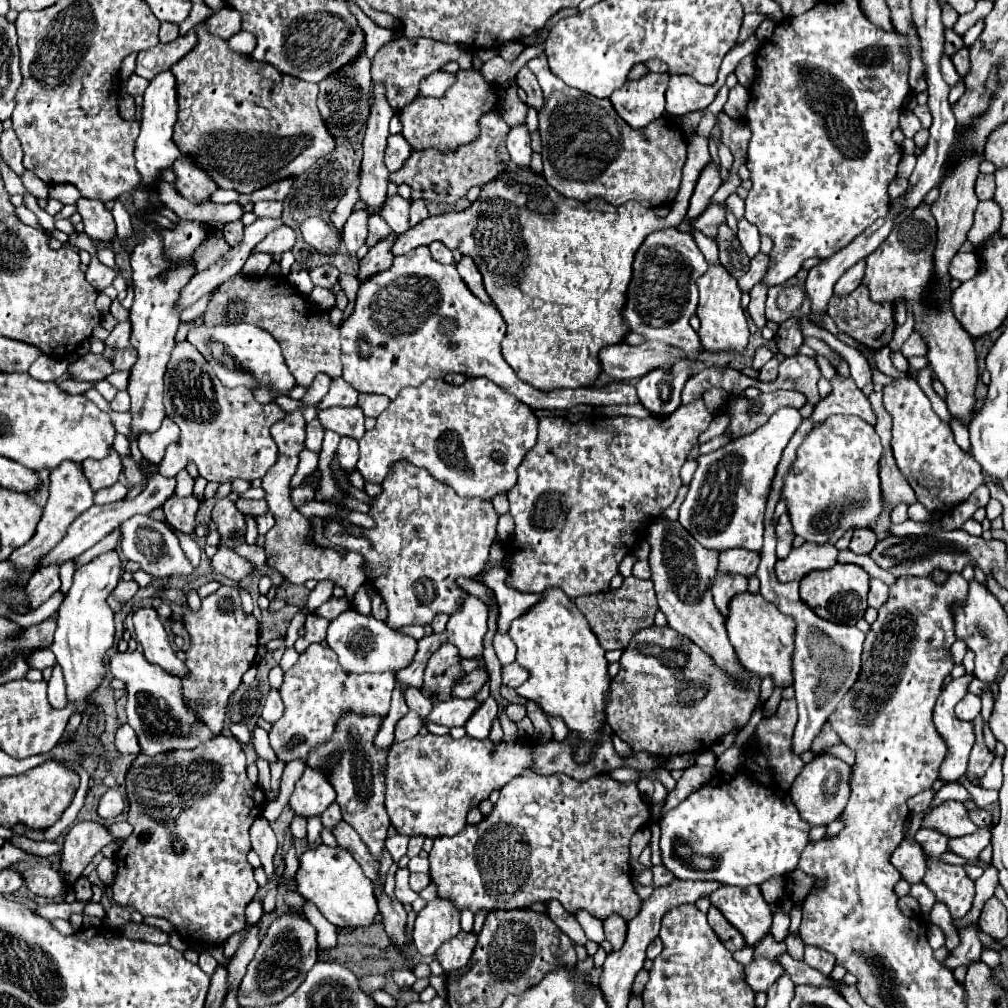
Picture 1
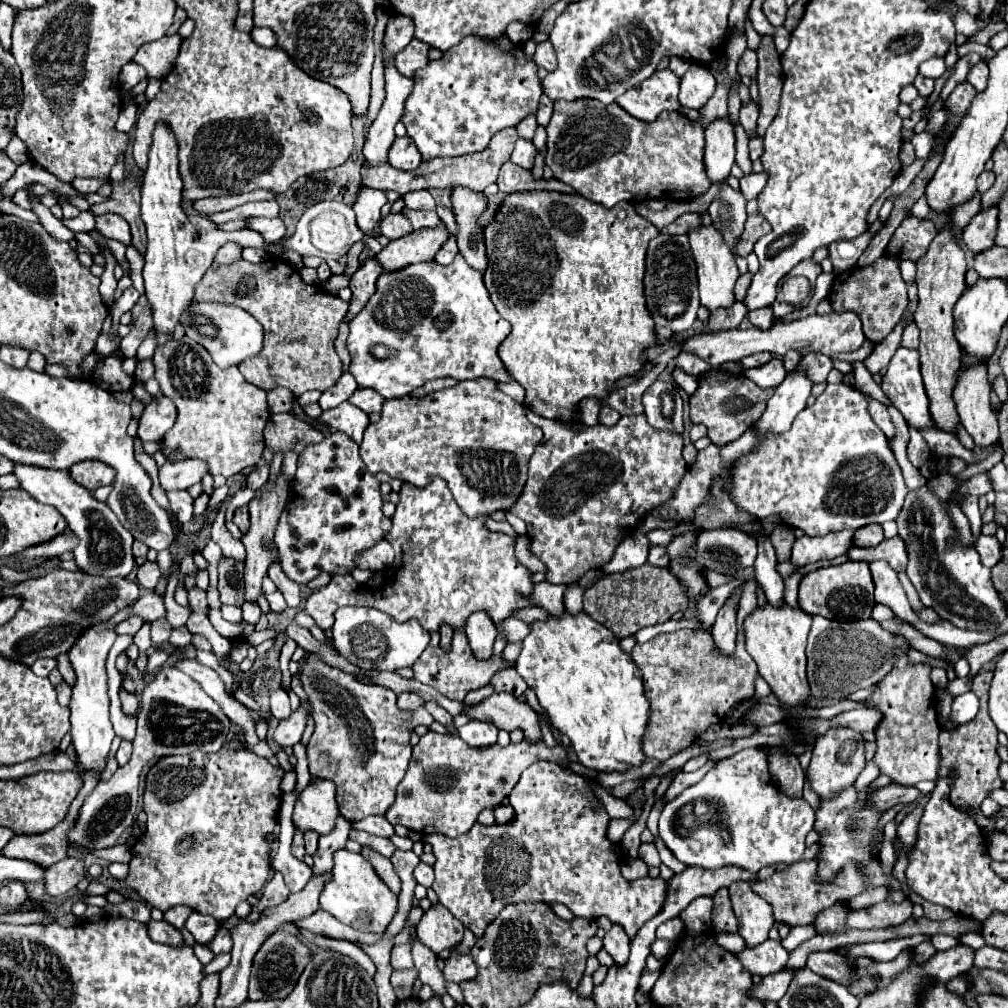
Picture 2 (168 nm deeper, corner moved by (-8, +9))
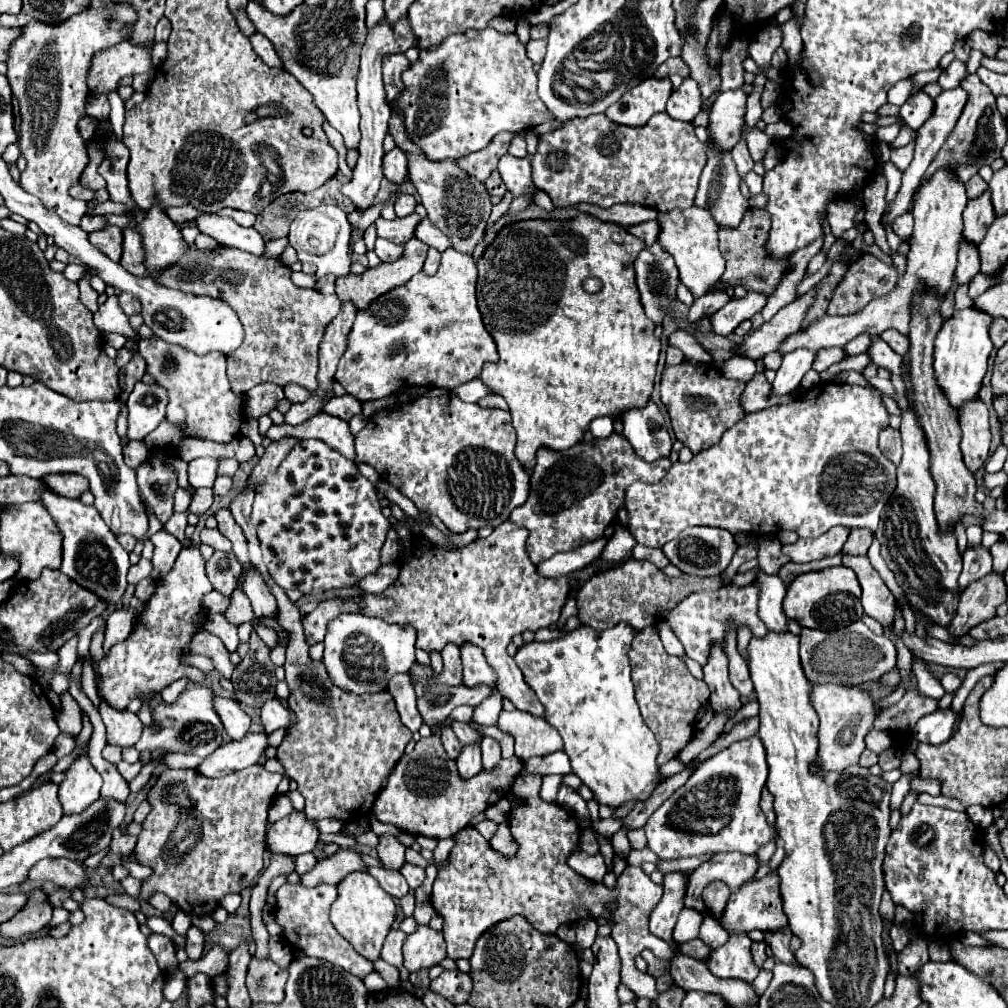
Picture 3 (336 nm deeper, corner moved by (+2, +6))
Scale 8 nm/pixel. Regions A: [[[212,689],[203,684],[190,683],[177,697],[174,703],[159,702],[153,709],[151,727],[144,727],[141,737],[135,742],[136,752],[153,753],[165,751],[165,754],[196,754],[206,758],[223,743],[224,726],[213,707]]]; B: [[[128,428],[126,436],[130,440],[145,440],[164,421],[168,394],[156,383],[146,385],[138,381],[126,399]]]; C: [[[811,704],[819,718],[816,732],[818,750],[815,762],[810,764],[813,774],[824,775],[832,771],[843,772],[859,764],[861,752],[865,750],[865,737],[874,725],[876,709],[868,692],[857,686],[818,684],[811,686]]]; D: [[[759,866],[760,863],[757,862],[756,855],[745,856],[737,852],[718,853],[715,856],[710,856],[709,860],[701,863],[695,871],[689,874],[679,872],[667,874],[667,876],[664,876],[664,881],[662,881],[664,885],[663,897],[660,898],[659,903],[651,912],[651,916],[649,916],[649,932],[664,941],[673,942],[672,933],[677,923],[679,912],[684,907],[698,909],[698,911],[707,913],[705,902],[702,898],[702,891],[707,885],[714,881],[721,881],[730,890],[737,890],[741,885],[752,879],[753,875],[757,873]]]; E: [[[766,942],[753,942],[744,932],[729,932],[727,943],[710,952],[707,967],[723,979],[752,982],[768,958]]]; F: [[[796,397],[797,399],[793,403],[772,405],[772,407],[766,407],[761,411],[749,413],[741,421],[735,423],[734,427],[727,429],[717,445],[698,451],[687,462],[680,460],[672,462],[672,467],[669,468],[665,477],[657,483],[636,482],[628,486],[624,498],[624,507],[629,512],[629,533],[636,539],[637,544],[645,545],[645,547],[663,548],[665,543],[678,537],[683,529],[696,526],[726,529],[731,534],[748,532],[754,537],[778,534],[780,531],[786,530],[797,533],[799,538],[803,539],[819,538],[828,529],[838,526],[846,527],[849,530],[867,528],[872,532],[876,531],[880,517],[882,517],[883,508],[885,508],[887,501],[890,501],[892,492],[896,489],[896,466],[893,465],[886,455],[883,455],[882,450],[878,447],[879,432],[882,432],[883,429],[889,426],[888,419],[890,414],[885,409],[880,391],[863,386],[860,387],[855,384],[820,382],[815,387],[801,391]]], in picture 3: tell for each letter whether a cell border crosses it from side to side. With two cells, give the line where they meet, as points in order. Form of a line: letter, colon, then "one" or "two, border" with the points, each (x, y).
A: one
B: one
C: one
D: two, border (686, 874), (685, 892), (682, 898), (684, 906)
E: two, border (753, 942), (750, 947), (751, 958), (759, 968)
F: one

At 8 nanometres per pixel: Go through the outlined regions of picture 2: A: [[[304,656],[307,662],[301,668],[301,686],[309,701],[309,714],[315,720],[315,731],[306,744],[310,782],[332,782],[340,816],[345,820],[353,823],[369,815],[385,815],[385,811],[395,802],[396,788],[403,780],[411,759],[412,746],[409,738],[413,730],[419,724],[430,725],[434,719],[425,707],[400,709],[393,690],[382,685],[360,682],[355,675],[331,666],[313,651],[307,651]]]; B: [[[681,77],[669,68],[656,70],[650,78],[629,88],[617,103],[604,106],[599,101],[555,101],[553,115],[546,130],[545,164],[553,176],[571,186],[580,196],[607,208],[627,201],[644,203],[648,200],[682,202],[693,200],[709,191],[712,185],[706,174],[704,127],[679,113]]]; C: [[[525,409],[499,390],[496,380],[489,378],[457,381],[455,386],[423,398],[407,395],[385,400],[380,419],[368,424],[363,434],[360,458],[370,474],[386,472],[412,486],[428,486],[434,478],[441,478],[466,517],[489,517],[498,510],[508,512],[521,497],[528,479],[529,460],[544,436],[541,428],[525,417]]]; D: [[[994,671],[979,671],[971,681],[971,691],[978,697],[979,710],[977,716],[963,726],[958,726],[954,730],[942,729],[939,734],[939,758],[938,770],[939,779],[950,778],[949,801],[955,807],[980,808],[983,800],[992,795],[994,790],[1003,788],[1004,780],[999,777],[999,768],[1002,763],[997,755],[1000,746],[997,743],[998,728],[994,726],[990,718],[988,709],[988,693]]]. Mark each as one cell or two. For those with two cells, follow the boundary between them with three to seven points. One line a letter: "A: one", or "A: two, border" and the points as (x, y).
A: one
B: two, border (618, 103), (620, 107), (631, 115), (643, 121), (654, 120), (664, 110), (677, 111)
C: one
D: one

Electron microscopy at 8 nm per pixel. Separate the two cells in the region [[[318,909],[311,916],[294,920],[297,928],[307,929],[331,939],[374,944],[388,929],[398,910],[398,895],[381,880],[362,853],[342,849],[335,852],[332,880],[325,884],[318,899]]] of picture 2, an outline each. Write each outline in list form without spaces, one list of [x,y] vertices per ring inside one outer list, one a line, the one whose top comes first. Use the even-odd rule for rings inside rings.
[[[342,849],[335,852],[332,880],[321,891],[318,907],[358,932],[382,935],[398,910],[398,895],[381,880],[362,853]]]
[[[317,909],[311,916],[294,920],[293,924],[297,928],[307,929],[314,934],[320,934],[331,939],[342,939],[350,941],[360,941],[367,944],[374,944],[382,935],[374,933],[358,932],[350,926],[342,924],[337,918],[334,918],[329,912]]]

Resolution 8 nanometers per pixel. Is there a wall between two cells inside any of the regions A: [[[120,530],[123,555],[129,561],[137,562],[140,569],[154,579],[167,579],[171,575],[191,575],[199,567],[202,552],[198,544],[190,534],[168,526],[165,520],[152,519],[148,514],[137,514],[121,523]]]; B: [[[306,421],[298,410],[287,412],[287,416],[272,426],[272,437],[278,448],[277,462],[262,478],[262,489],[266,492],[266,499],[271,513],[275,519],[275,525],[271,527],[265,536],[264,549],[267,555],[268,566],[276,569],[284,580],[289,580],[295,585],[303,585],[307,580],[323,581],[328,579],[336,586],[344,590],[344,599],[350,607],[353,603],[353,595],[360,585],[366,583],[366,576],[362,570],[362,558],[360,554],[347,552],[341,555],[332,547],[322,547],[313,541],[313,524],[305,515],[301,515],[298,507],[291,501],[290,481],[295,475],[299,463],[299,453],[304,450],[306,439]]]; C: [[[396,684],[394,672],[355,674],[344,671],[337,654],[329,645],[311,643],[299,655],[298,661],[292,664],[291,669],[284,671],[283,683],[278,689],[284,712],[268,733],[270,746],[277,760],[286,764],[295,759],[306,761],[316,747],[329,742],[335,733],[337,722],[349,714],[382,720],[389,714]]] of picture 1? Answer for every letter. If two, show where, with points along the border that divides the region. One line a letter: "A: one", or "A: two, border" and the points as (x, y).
A: two, border (169, 526), (178, 539), (184, 556), (194, 568)
B: one
C: one

